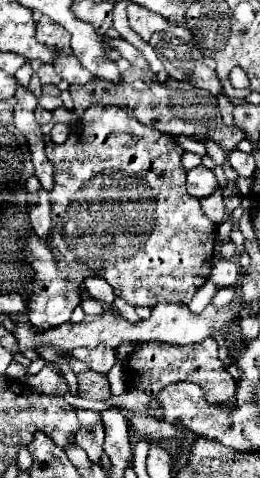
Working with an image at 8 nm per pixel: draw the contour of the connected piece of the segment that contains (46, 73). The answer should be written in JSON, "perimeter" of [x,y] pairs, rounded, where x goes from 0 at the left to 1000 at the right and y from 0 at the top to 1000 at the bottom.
{"perimeter":[[[165,134],[150,146],[142,146],[142,159],[158,163],[158,176],[173,180],[173,176],[227,176],[235,172],[235,163],[212,155],[212,146],[204,146],[204,134]]]}

